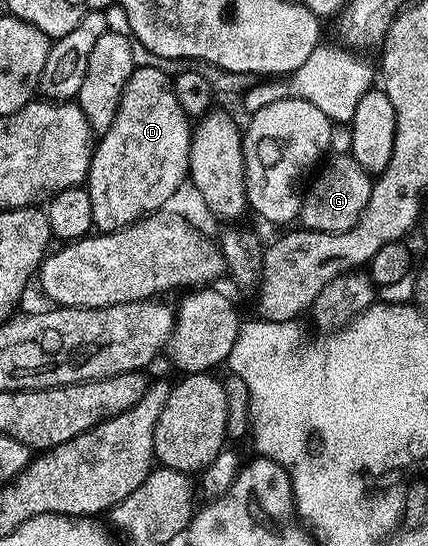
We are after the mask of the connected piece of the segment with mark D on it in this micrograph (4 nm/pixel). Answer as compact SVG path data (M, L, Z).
M136 67L123 90L117 117L94 146L86 189L93 201L94 230L120 231L164 210L188 178L192 120L175 96L172 76L159 68Z

